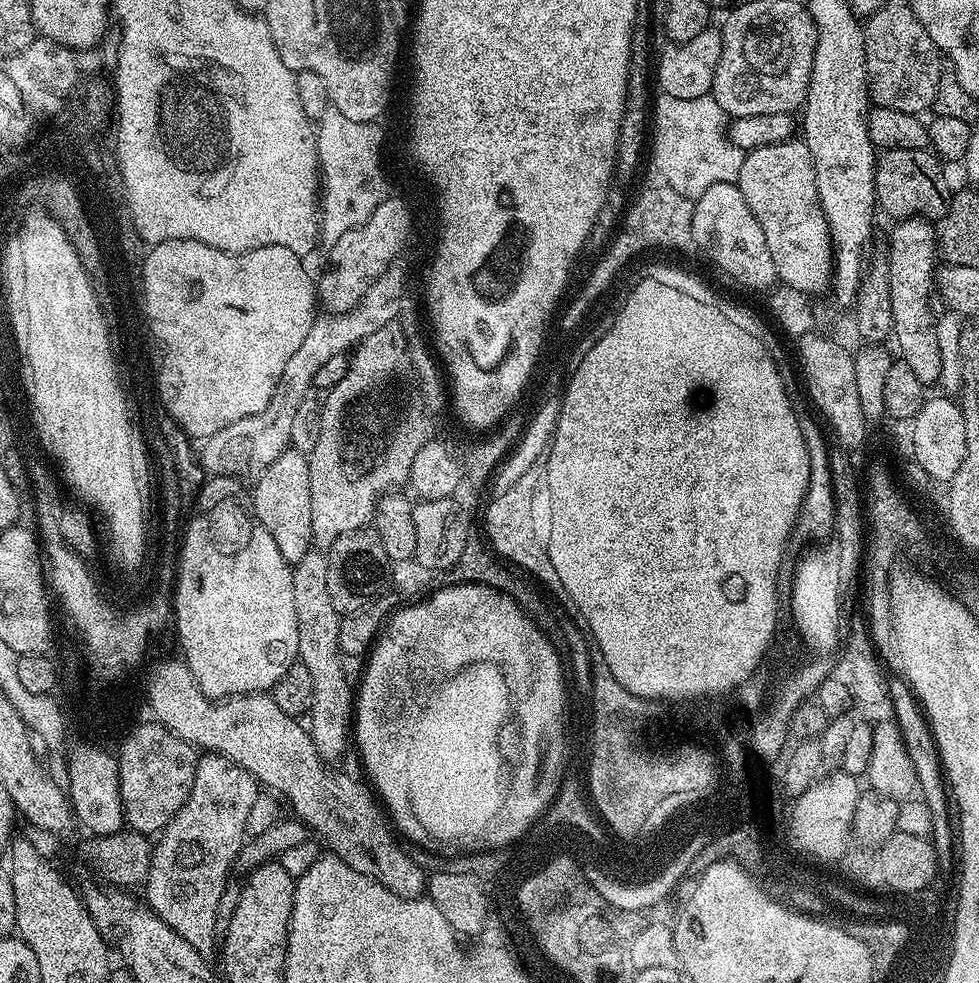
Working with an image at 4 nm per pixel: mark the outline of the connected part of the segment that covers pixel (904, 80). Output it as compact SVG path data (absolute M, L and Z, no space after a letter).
M885 3L883 8L867 17L863 25L871 103L880 108L902 110L911 116L931 109L936 100L942 56L911 7L907 3Z

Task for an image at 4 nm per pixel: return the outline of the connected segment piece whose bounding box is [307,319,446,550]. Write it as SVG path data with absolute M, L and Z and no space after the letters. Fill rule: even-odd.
M399 319L392 320L382 326L382 330L374 330L374 334L361 340L351 353L346 376L338 382L338 386L327 389L325 396L328 397L323 397L320 410L322 431L318 433L314 450L307 453L312 542L317 549L327 550L347 532L369 527L376 515L377 500L389 490L403 489L409 483L408 475L415 454L437 435L436 416L443 414L444 404L446 408L446 380L429 341L424 341L416 333L414 325L400 323ZM388 388L404 388L404 392L408 392L408 408L404 408L404 448L396 448L396 440L388 436L388 424L376 416L376 412L384 412L384 400L380 400L376 392L388 392ZM372 460L384 460L384 468L376 468Z

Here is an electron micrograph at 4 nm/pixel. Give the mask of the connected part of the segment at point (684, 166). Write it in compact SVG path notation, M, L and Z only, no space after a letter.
M659 93L657 97L652 106L652 126L655 130L653 138L652 135L650 138L650 152L655 154L660 170L672 182L672 190L695 200L718 182L735 183L738 174L741 173L746 154L742 148L734 146L732 140L727 137L728 117L717 100L710 94L699 98L677 98Z

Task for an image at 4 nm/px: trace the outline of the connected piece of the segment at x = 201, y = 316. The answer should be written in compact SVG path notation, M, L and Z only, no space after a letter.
M171 240L162 242L160 248L154 248L152 260L148 260L146 269L146 295L148 297L148 312L152 313L151 323L154 334L163 340L164 348L168 348L167 359L164 360L164 371L160 376L160 388L164 390L164 400L168 400L167 409L174 412L174 419L184 420L180 432L189 437L195 433L216 432L216 428L230 426L230 422L238 422L238 418L246 418L250 414L258 414L270 402L274 390L278 386L278 378L282 370L286 370L286 362L290 362L290 354L302 346L302 338L310 330L312 321L318 315L318 292L314 280L308 277L304 269L305 261L295 256L286 246L266 246L249 252L223 252L217 248L206 246L193 240Z

